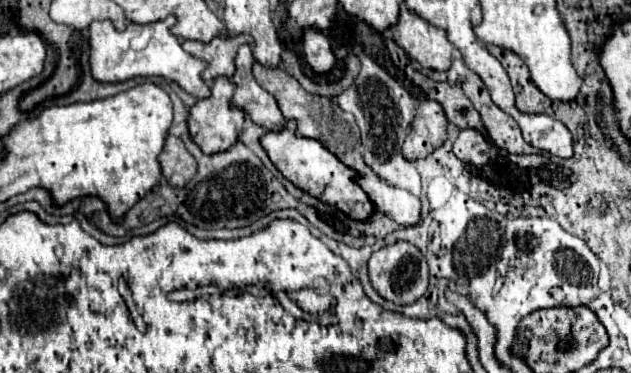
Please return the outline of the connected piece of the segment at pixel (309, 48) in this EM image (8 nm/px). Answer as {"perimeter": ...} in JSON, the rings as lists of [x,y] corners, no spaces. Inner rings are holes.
{"perimeter":[[[306,31],[302,35],[302,49],[314,73],[328,73],[334,67],[334,55],[328,39],[320,31]]]}

